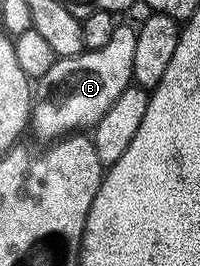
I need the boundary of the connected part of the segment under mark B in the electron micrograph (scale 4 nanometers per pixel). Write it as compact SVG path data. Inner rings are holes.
M118 23L111 42L99 50L86 50L77 56L54 59L48 79L55 83L65 83L65 89L57 96L53 108L45 104L36 109L35 124L41 127L45 136L61 138L74 130L85 130L96 124L100 116L119 98L124 88L130 87L133 80L133 63L135 62L135 42L137 28L134 25ZM86 127L86 128L85 128Z

